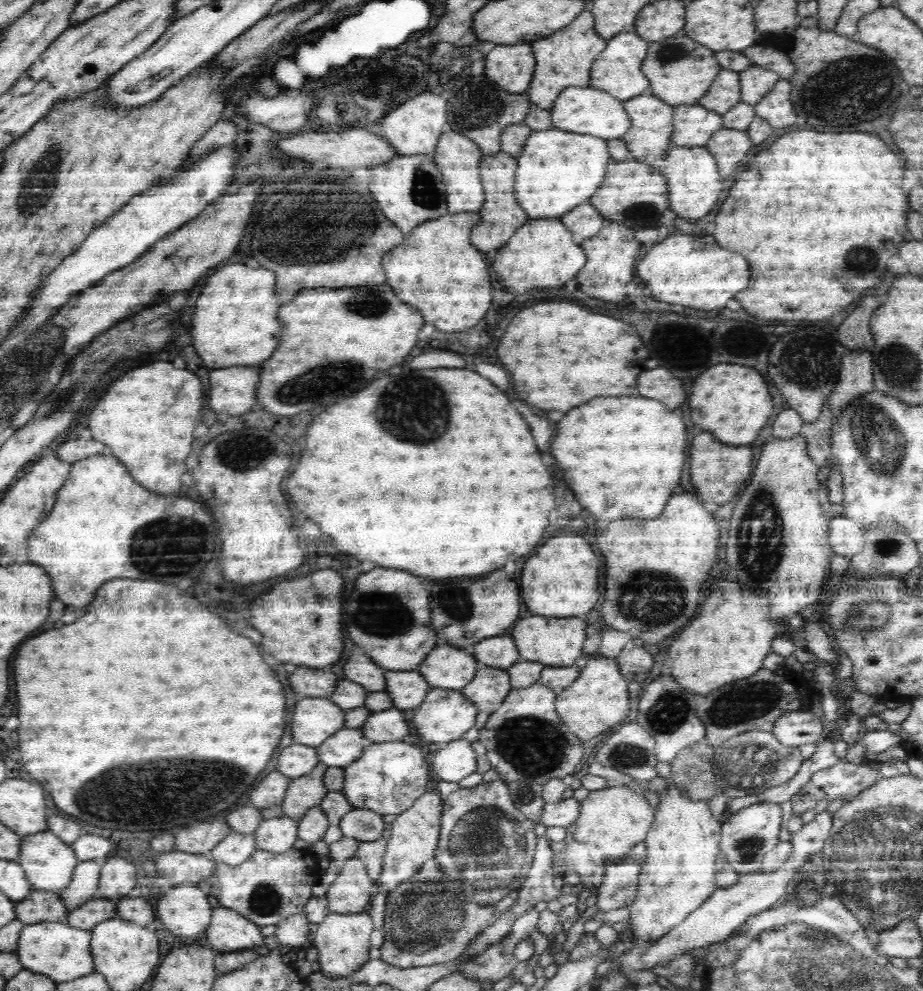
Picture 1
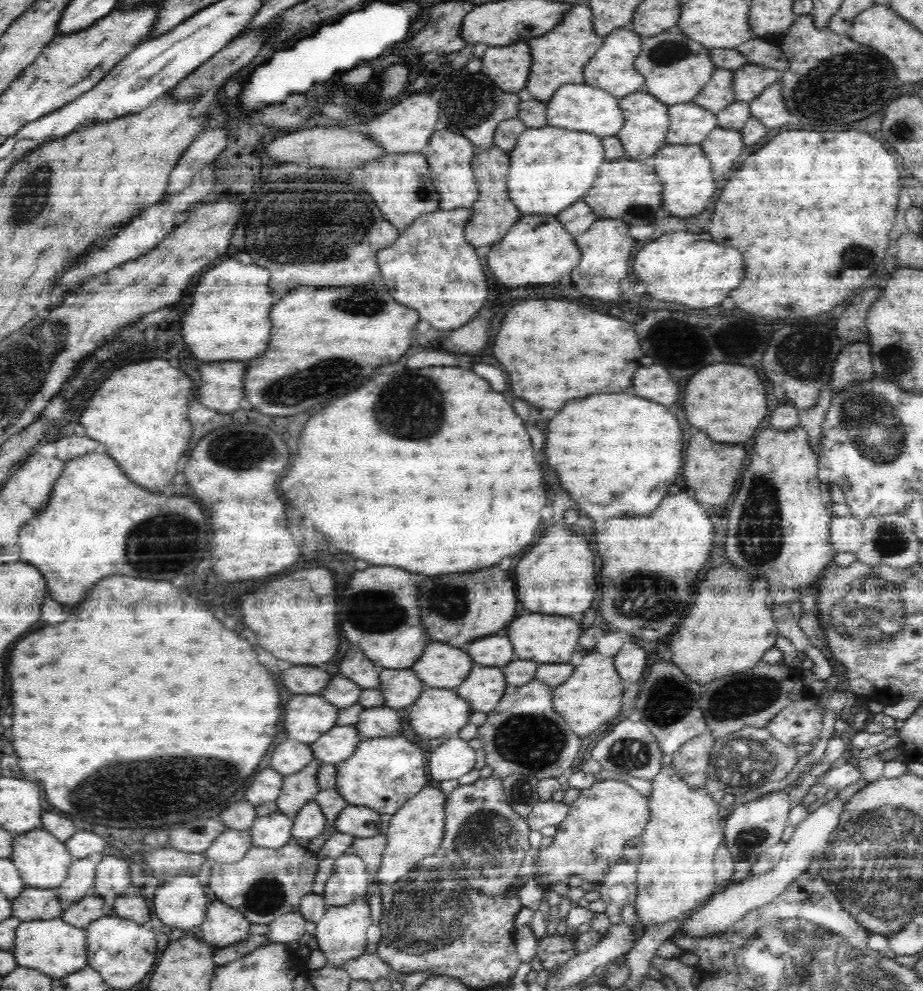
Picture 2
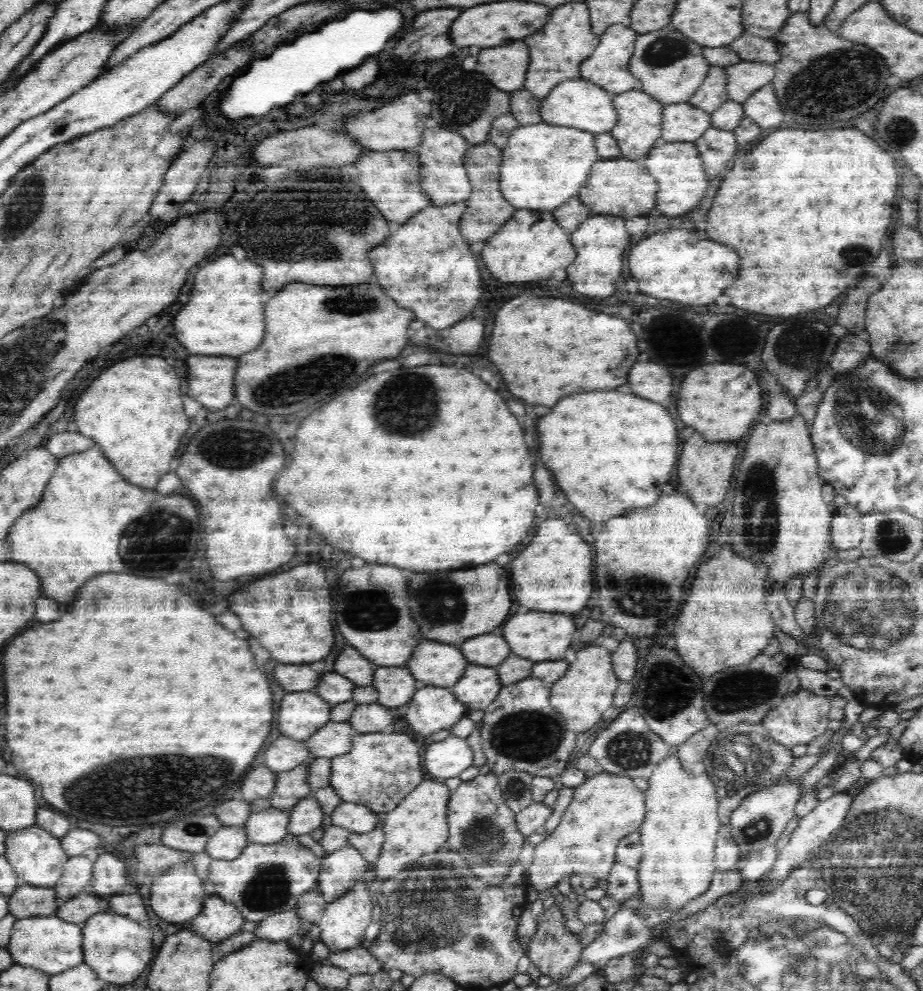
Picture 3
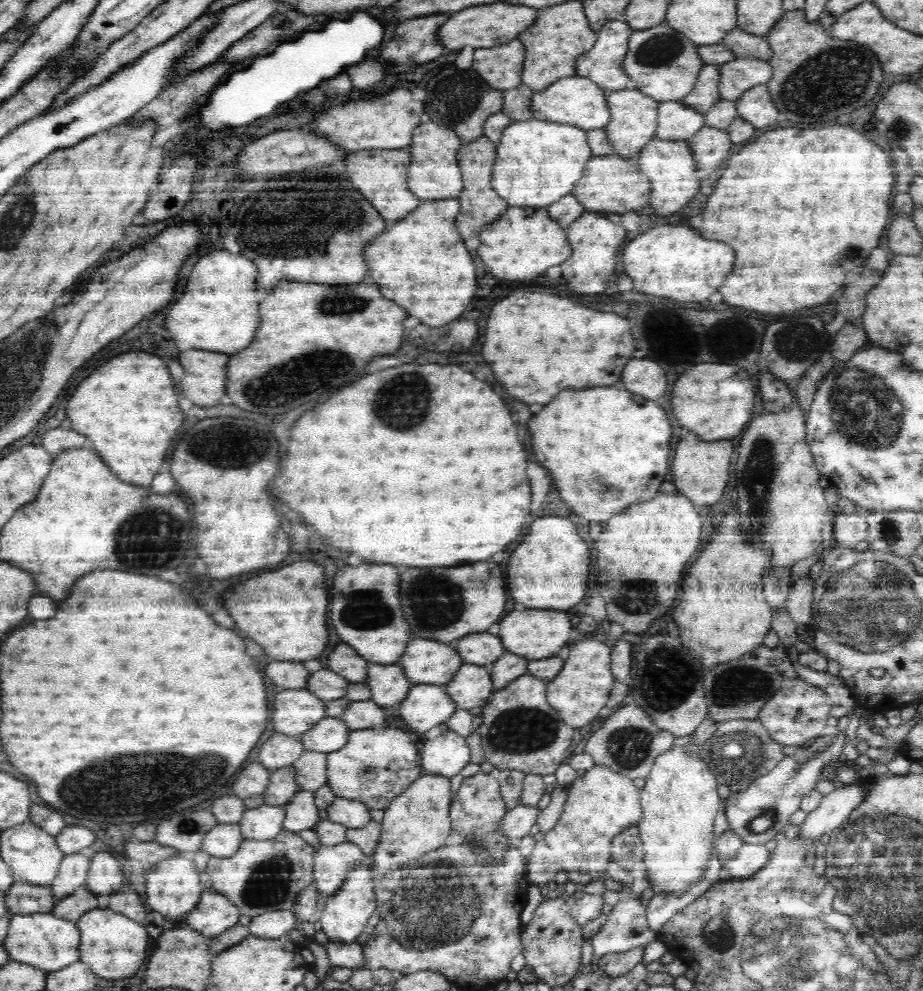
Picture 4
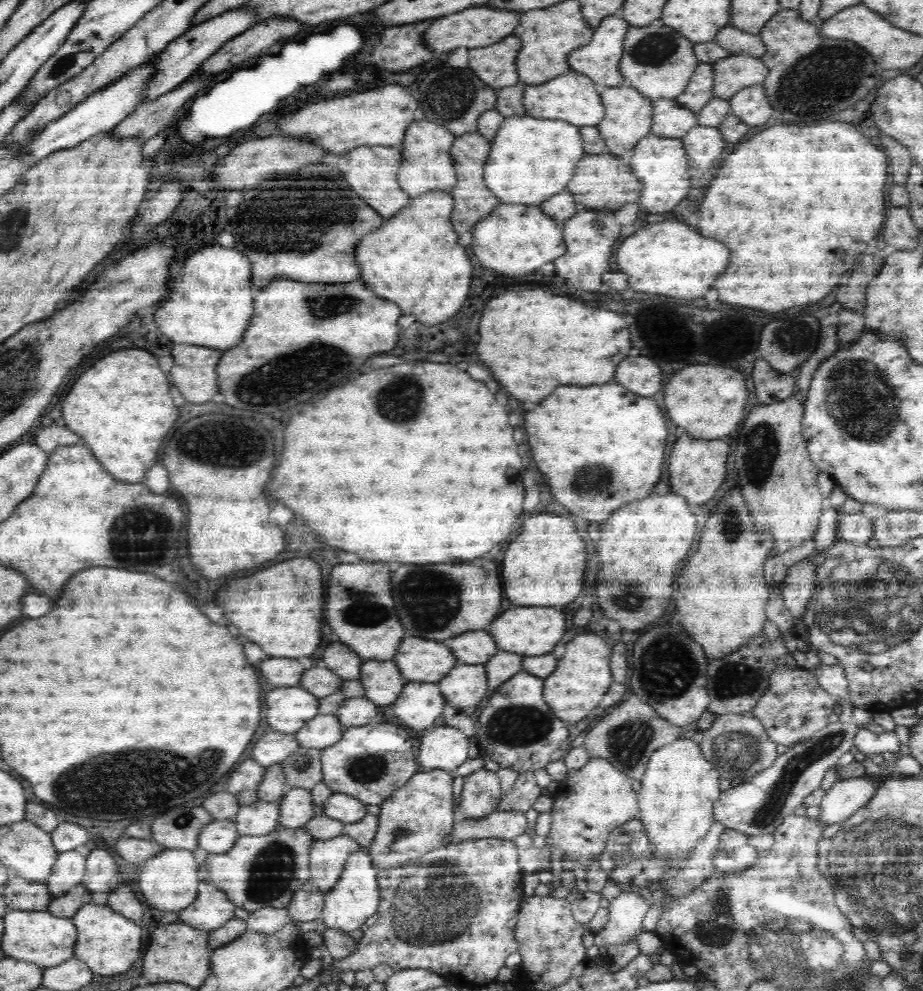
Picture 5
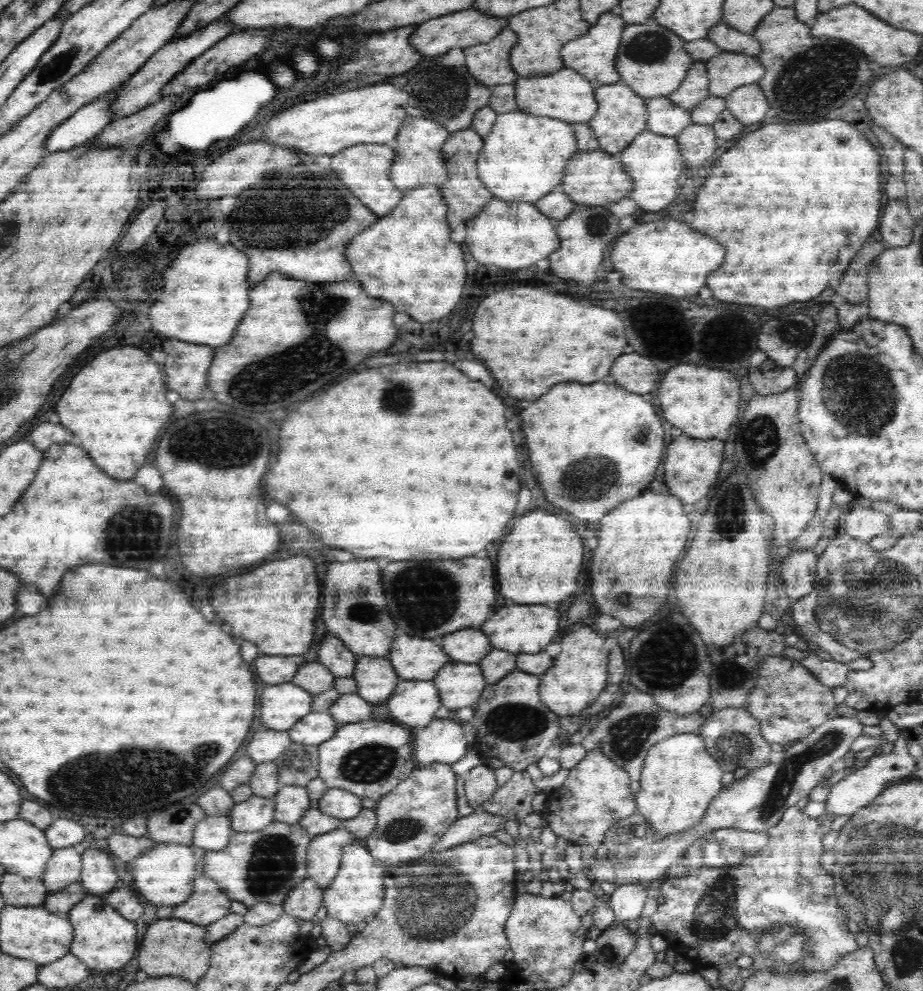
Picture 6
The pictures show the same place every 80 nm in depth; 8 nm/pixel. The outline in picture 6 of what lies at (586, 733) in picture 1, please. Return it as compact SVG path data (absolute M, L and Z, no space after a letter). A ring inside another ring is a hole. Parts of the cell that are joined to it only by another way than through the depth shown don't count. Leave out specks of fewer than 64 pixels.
M580 628L562 640L562 654L554 666L542 676L539 684L542 702L554 714L574 716L598 700L600 692L608 686L608 652L602 652L604 638L592 628Z

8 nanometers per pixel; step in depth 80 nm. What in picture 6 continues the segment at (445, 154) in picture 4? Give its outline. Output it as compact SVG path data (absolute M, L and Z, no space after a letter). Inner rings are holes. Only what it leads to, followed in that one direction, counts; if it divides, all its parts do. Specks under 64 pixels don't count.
M406 116L393 143L394 156L392 166L389 167L392 184L403 193L412 190L413 187L422 186L422 184L430 184L439 188L448 178L448 169L445 168L440 148L448 140L449 134L444 126L436 123L434 119L425 116Z

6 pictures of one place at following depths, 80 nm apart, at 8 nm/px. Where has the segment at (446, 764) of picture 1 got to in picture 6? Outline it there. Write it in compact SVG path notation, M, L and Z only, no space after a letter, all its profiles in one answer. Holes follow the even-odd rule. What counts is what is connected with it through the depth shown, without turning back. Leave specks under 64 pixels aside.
M432 719L428 726L419 728L415 736L413 758L420 767L432 762L458 762L469 749L465 730L450 719Z

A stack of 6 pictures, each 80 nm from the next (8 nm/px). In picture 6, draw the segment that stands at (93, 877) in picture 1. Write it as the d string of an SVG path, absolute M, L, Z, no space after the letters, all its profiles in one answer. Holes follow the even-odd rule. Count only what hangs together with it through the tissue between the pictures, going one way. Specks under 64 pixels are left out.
M72 846L53 849L42 878L49 893L62 890L72 882L80 881L83 868L81 858L82 855L78 854Z

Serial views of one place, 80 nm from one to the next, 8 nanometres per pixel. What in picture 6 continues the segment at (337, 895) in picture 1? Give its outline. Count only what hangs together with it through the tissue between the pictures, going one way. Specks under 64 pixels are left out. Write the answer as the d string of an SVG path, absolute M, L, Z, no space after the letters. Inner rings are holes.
M337 828L327 834L317 835L309 843L307 874L320 889L330 887L340 871L343 849L355 840L352 832Z

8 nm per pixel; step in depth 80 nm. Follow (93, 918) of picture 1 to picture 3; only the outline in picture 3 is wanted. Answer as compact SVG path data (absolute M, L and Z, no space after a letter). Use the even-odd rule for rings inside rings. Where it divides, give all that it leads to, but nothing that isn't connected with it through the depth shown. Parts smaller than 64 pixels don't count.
M88 890L62 903L57 908L56 914L66 922L82 925L85 919L98 911L110 911L110 905L99 895Z

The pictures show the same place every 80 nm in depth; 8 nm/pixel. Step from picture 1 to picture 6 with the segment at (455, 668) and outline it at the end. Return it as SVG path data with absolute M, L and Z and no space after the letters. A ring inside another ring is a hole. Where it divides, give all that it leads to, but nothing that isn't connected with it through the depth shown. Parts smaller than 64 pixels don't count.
M398 634L392 640L392 648L388 652L388 660L400 679L404 680L433 680L436 672L448 664L450 658L438 642L417 636Z

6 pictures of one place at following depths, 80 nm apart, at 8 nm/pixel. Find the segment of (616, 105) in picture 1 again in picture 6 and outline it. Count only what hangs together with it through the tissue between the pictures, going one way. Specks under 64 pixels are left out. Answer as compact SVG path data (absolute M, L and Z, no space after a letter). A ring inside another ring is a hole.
M566 66L552 74L521 75L513 84L516 85L516 104L526 114L557 118L568 123L588 123L596 114L597 104L592 83Z

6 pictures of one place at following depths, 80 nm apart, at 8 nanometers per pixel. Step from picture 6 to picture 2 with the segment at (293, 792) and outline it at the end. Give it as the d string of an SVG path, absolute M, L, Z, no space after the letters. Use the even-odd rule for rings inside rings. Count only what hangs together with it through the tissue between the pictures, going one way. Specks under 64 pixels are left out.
M315 801L305 803L300 813L294 818L292 835L296 840L305 843L320 836L326 828L326 818Z

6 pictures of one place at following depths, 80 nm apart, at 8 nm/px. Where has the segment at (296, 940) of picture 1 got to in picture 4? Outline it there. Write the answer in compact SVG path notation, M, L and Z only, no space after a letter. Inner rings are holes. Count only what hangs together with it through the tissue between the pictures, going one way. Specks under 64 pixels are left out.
M290 908L254 914L249 924L253 936L266 939L278 939L288 930L299 928L299 922Z

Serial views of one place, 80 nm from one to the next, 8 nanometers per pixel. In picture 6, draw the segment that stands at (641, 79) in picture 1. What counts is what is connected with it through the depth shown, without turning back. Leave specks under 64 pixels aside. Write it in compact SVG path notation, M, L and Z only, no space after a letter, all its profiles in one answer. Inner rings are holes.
M617 11L604 12L580 38L564 42L564 46L560 48L560 56L565 66L586 77L594 90L598 90L604 84L621 81L620 75L616 72L616 56L622 32L627 25Z

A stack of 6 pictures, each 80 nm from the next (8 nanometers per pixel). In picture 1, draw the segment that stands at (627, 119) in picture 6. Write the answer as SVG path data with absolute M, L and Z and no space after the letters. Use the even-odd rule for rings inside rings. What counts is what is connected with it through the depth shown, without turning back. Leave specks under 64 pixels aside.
M645 92L623 101L629 116L630 128L624 134L624 142L632 158L654 167L661 161L663 155L672 146L669 135L672 134L673 106L660 100L656 95Z

